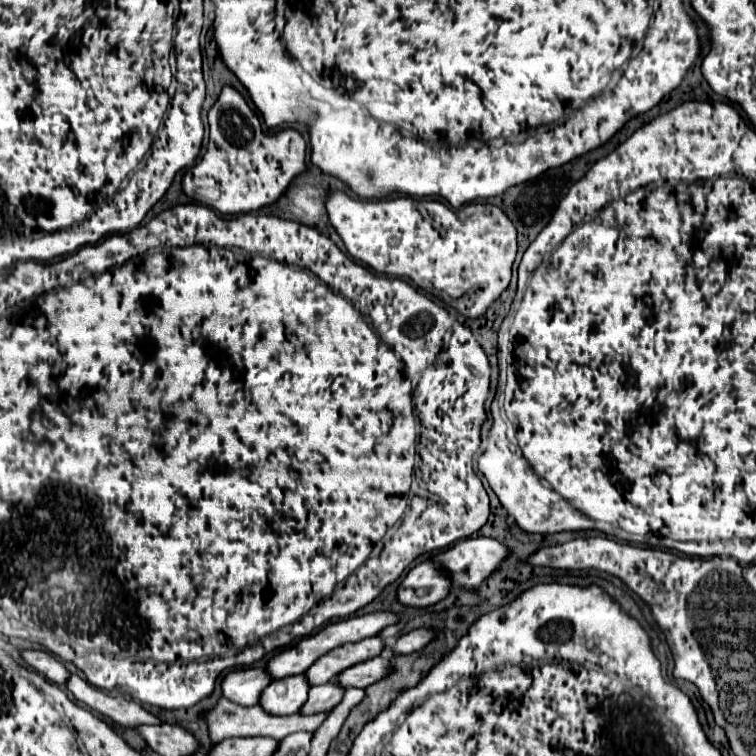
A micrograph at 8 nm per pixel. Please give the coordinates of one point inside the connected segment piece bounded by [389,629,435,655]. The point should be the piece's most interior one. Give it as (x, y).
(416, 639)

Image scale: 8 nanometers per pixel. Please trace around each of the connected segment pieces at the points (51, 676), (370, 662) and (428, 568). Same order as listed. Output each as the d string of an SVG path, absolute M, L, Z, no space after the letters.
M21 649L19 653L21 653L23 661L29 667L33 667L39 673L43 673L49 681L53 681L57 685L65 685L65 681L69 677L69 671L53 655L49 655L43 649Z
M375 657L375 659L367 659L363 663L357 663L357 665L349 667L347 671L341 671L333 681L337 681L345 689L349 689L349 687L365 689L371 683L383 679L387 675L387 669L389 669L389 661L383 657Z
M423 561L415 565L397 589L397 601L405 607L429 607L447 597L451 581L435 563Z

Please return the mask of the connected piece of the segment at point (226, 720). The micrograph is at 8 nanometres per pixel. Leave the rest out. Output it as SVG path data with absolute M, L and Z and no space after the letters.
M223 697L213 705L211 711L205 713L205 721L207 721L209 733L211 733L211 743L219 743L227 737L271 737L275 741L281 741L283 737L297 733L297 731L311 731L313 733L325 717L327 717L325 713L319 713L319 715L295 713L295 715L287 715L287 717L273 717L273 715L267 715L259 705L241 707L241 705L235 705Z

